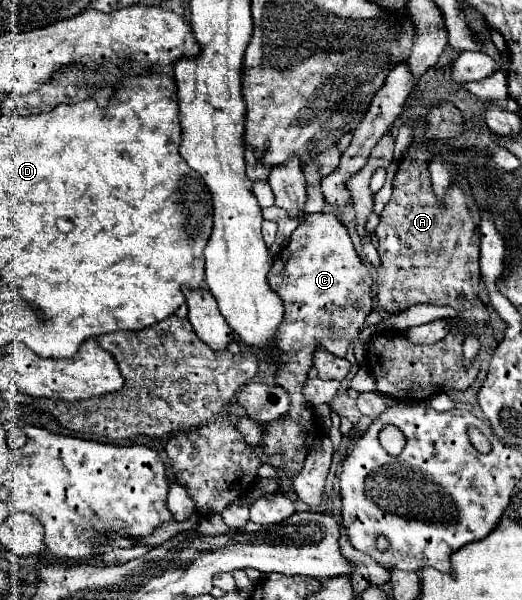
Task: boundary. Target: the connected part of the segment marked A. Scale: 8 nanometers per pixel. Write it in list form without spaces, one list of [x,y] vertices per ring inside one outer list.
[[[441,103],[429,109],[425,115],[427,119],[427,129],[423,135],[423,141],[413,143],[407,153],[399,159],[399,169],[393,179],[393,195],[391,201],[385,205],[381,213],[381,223],[375,229],[377,235],[377,253],[381,259],[381,267],[377,273],[377,285],[379,285],[379,305],[389,311],[389,313],[399,313],[409,309],[411,305],[419,303],[431,303],[431,305],[451,305],[453,309],[459,311],[459,319],[467,323],[477,323],[483,325],[489,321],[489,311],[479,299],[479,283],[481,283],[481,273],[479,273],[479,241],[473,241],[479,231],[479,221],[481,221],[481,211],[477,209],[477,201],[473,199],[471,193],[471,183],[465,177],[459,177],[449,189],[443,199],[439,199],[433,193],[431,187],[431,177],[429,177],[429,161],[433,151],[427,149],[427,143],[431,141],[453,141],[459,139],[463,133],[463,119],[461,113],[455,105],[451,103]]]

